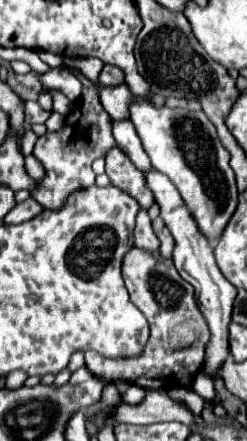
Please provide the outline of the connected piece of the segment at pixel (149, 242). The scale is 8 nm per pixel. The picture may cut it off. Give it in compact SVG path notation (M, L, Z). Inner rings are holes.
M141 209L141 213L137 215L137 225L135 225L133 237L135 237L135 245L137 247L143 247L147 251L159 249L159 241L155 237L153 229L151 229L151 219L149 219L149 215L147 215L145 209Z

